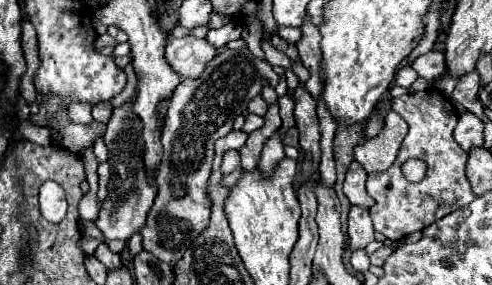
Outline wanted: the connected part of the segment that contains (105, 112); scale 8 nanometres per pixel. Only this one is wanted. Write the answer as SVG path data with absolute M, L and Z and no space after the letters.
M102 102L102 104L96 104L94 108L92 108L92 118L96 120L96 122L104 122L104 124L108 124L108 120L110 120L110 116L112 116L112 104L110 102Z

